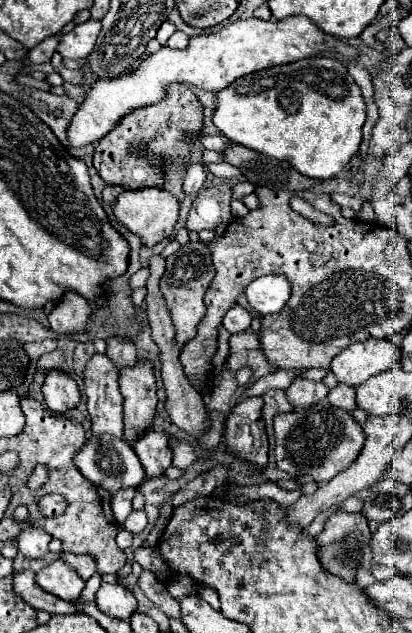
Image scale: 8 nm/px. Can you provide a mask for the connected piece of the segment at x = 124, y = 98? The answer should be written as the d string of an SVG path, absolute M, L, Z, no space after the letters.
M291 16L281 22L247 18L247 20L237 20L233 24L227 24L213 34L191 36L187 48L183 50L173 50L169 46L163 46L159 52L149 54L135 68L127 70L123 76L95 80L89 86L85 100L81 102L79 110L73 114L67 126L67 140L73 148L99 142L113 128L117 128L121 118L127 116L129 112L163 100L167 88L175 82L209 90L209 92L221 92L223 88L227 88L229 84L233 84L237 78L245 74L251 74L269 66L279 66L287 62L297 62L301 58L317 56L325 48L335 50L345 58L357 58L355 48L345 46L333 36L321 32L305 16Z

